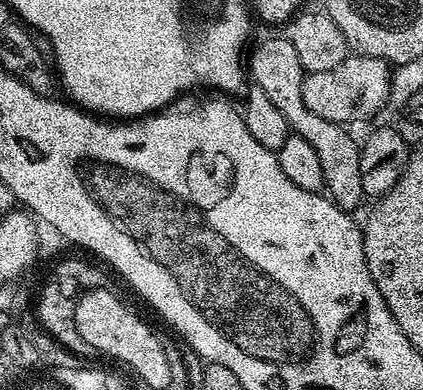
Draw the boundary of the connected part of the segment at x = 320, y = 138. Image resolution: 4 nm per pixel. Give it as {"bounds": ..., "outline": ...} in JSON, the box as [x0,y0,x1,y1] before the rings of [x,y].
{"bounds":[248,38,364,212],"outline":[[[289,38],[266,39],[258,48],[251,50],[248,55],[248,75],[253,86],[264,89],[268,93],[272,105],[284,113],[284,121],[288,121],[291,132],[308,141],[320,159],[320,168],[323,169],[325,190],[334,204],[342,210],[353,212],[354,207],[364,202],[361,187],[360,171],[360,143],[349,135],[347,128],[340,123],[324,121],[318,117],[308,105],[304,105],[302,81],[304,72],[300,65],[300,57],[296,57],[296,49],[292,49]]]}

